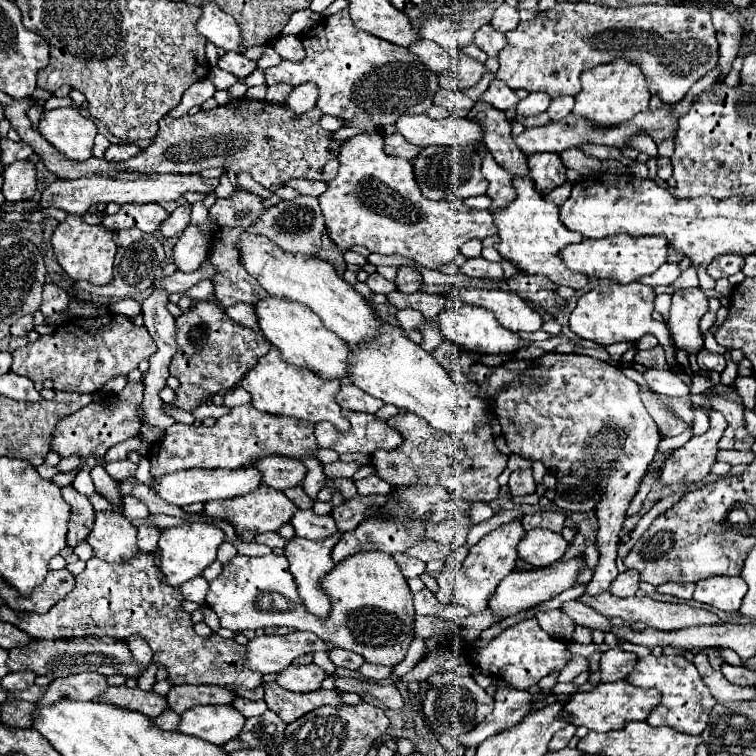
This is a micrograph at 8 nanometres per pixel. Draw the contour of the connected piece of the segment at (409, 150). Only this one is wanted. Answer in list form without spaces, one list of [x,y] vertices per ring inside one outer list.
[[[383,134],[385,138],[385,152],[391,156],[401,156],[405,160],[413,160],[419,154],[419,146],[409,144],[401,134]]]

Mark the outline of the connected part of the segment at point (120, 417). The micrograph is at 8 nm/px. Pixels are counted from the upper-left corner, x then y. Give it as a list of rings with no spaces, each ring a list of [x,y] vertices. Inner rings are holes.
[[[127,382],[123,392],[111,394],[109,398],[103,398],[101,402],[91,402],[79,412],[59,420],[59,424],[55,426],[55,434],[51,436],[53,438],[51,450],[57,452],[61,458],[77,454],[81,460],[87,460],[89,456],[95,456],[95,460],[103,464],[103,458],[111,446],[139,436],[141,420],[137,418],[137,408],[141,404],[141,398],[143,398],[143,384]]]

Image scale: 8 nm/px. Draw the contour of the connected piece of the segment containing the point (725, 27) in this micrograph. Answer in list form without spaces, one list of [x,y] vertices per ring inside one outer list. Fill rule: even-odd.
[[[721,8],[713,10],[711,14],[713,14],[713,26],[717,30],[717,42],[719,42],[719,64],[717,66],[721,68],[721,74],[717,76],[715,84],[723,84],[723,78],[731,72],[731,62],[735,60],[739,52],[743,28],[731,14],[727,14]]]

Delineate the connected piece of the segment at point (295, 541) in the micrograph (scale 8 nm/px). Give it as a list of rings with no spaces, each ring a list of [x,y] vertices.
[[[339,534],[331,536],[331,538],[325,538],[325,540],[319,540],[319,542],[295,536],[285,546],[285,556],[289,560],[289,570],[291,570],[293,578],[295,578],[299,598],[301,598],[303,606],[307,608],[307,612],[311,612],[317,618],[327,618],[329,612],[331,612],[331,600],[325,594],[325,590],[321,588],[321,578],[325,578],[325,574],[329,570],[333,570],[333,566],[335,566],[333,560],[331,560],[331,548],[337,544],[337,540],[339,540]]]

